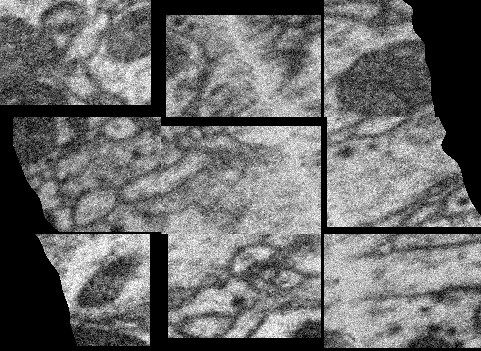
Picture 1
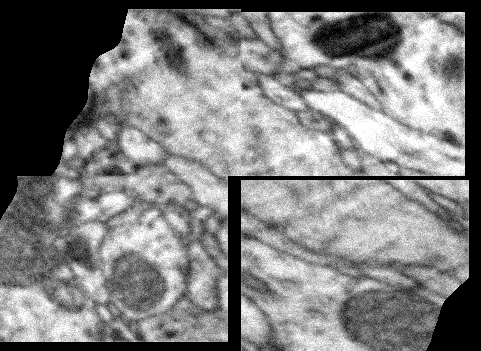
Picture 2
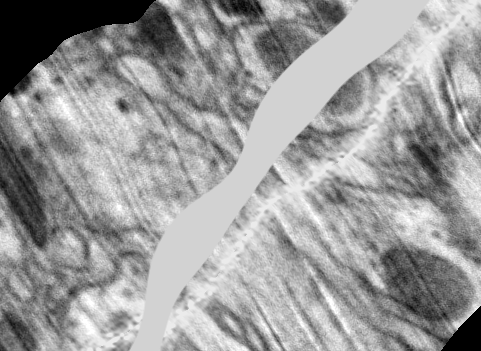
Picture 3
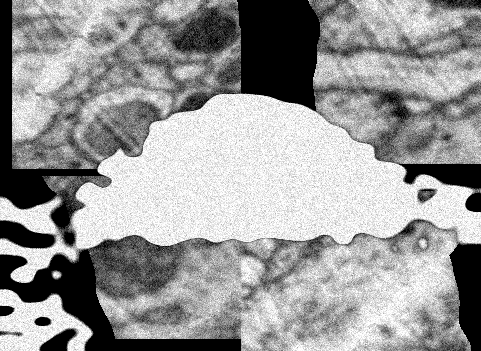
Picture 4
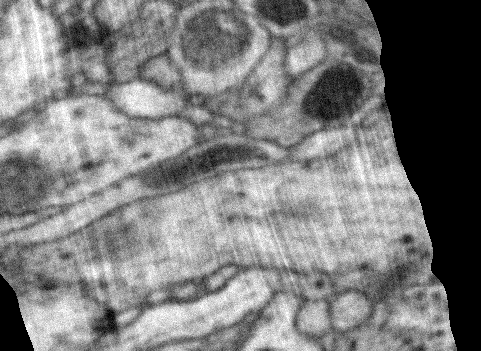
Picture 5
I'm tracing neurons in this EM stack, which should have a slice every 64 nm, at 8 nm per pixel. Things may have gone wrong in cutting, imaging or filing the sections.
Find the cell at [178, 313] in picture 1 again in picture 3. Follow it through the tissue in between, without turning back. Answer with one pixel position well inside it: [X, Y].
[103, 257]

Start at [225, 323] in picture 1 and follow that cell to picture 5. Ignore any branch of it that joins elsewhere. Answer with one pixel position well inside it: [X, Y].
[352, 308]

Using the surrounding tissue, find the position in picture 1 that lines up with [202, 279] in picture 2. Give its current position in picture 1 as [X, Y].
[222, 80]

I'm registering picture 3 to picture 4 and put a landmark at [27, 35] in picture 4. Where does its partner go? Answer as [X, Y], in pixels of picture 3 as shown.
[294, 231]

